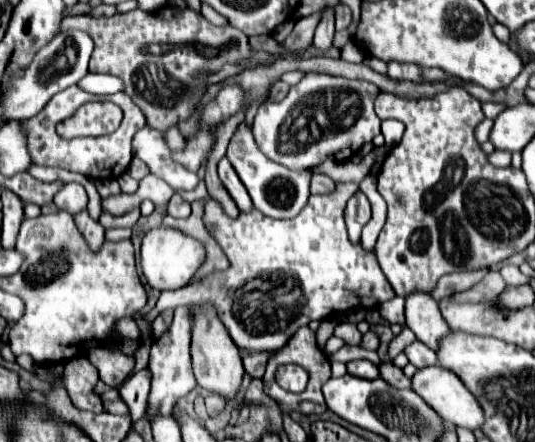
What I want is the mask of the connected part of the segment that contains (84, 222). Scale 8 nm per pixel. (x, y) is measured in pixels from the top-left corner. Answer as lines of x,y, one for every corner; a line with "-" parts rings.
81,211
81,213
75,215
75,225
79,227
79,231
83,231
83,235
85,235
85,239
87,239
87,245
89,245
93,251
99,251
99,247
101,247
103,241
105,241
105,237
103,237
105,229
103,229
97,221
93,221
87,211

